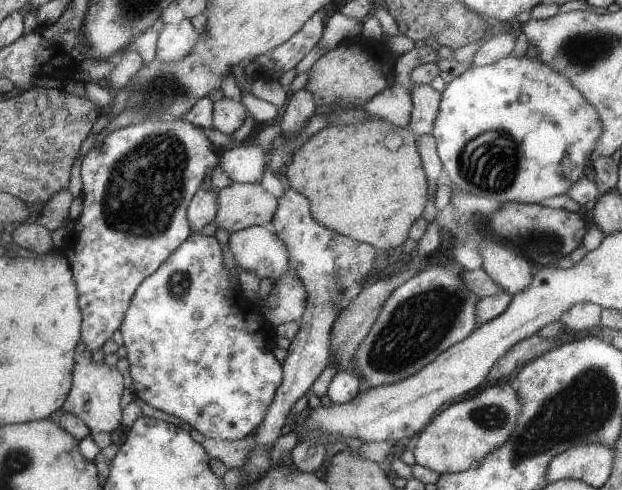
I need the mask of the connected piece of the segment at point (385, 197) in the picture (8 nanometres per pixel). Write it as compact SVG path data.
M374 117L357 124L328 125L301 144L285 168L290 188L308 198L311 215L321 226L339 236L376 246L381 251L395 248L405 241L408 230L420 218L426 203L427 183L416 149L416 137L405 131L401 146L391 151L383 145L383 138L393 129L390 123Z

